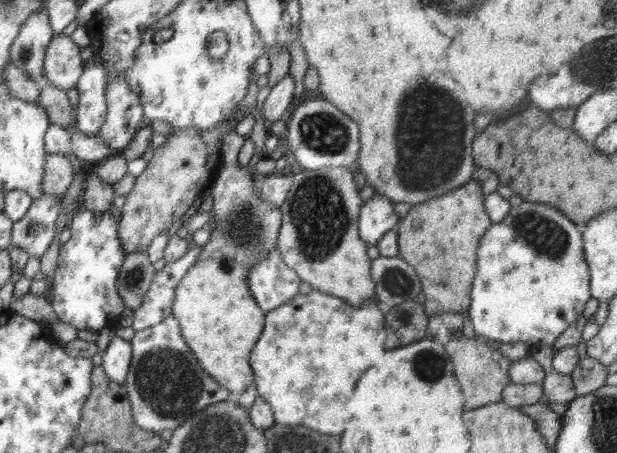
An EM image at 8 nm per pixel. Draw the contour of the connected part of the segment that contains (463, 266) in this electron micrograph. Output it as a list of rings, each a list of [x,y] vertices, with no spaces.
[[[470,180],[464,185],[449,191],[446,195],[431,198],[422,205],[412,206],[403,220],[398,222],[395,230],[399,244],[398,255],[405,259],[418,274],[423,293],[426,296],[423,307],[428,317],[436,317],[443,313],[461,314],[471,304],[471,289],[476,275],[476,249],[480,237],[486,234],[491,226],[491,219],[485,212],[485,195],[478,180]]]

